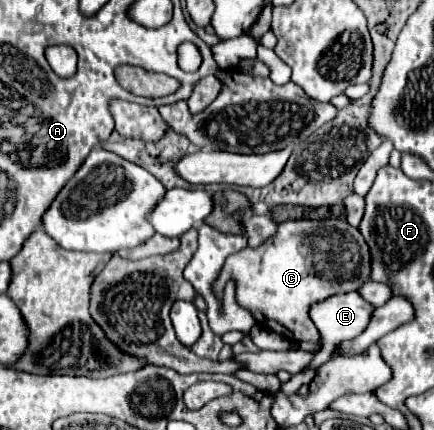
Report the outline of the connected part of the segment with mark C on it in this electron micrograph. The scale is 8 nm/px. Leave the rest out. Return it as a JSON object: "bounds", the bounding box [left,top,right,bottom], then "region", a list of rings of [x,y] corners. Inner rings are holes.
{"bounds":[225,219,369,343],"region":[[[321,219],[321,221],[285,221],[277,227],[277,233],[269,237],[259,247],[245,247],[239,253],[227,257],[225,281],[235,281],[235,299],[237,305],[249,309],[259,325],[269,327],[275,333],[281,333],[293,343],[317,341],[319,331],[309,319],[307,311],[313,303],[323,301],[335,293],[357,291],[369,279],[369,247],[363,241],[359,229],[351,227],[345,219]],[[313,245],[321,245],[319,259],[313,257]]]}

